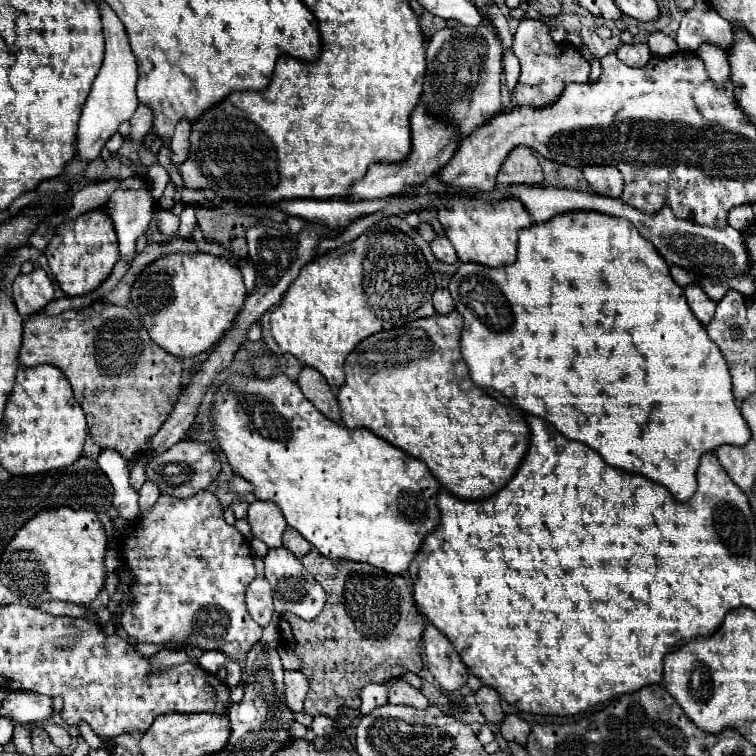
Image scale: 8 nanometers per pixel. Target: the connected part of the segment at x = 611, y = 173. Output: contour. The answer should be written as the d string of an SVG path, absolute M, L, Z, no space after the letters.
M586 166L584 178L590 182L596 194L620 198L624 190L624 178L616 166Z

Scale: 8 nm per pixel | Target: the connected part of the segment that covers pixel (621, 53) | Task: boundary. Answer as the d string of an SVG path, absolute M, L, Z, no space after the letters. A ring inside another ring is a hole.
M622 44L618 48L618 58L632 68L644 68L650 60L650 50L646 44Z

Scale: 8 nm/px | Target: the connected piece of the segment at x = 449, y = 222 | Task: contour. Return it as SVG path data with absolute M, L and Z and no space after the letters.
M452 198L452 208L440 210L438 220L444 226L448 240L456 248L460 262L480 262L490 268L516 262L518 232L534 224L524 206L520 206L520 202L516 202L514 198L508 198L508 202L492 202L492 204L480 202L476 198L472 200Z

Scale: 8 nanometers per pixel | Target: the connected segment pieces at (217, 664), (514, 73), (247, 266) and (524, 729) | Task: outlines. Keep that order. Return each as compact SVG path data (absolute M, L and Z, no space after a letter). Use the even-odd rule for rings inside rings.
M208 650L208 652L204 652L204 654L200 656L200 660L198 660L200 668L204 668L206 672L212 672L212 674L216 674L216 672L224 666L224 662L226 662L226 658L224 658L224 654L220 654L218 650Z
M508 50L504 54L504 80L506 80L506 86L508 90L512 92L516 82L518 82L518 76L520 76L520 64L518 64L518 58L512 54L512 50Z
M242 258L237 262L240 272L242 272L243 281L247 290L250 294L254 290L255 280L256 280L256 270L254 264L248 260L248 258Z
M510 714L504 718L504 722L500 724L500 734L508 740L508 742L516 742L520 746L526 748L528 742L528 734L530 734L530 724L524 722L522 718Z

